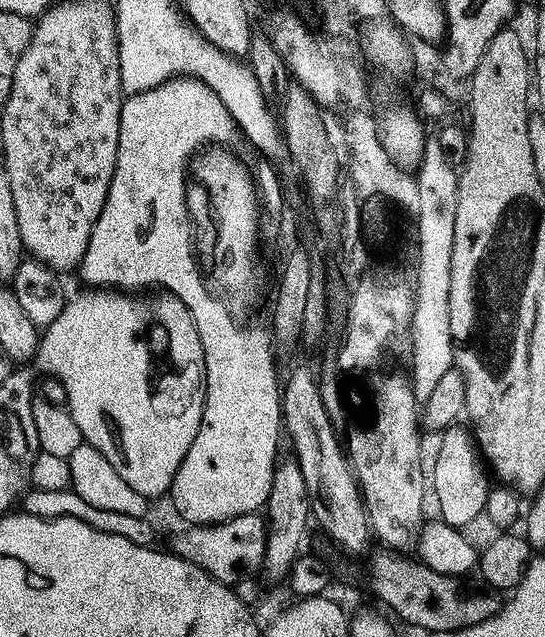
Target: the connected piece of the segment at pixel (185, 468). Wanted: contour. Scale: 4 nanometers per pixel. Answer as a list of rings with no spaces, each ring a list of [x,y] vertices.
[[[177,77],[168,80],[164,84],[156,85],[155,88],[148,89],[146,92],[136,92],[127,94],[122,100],[120,109],[120,145],[118,146],[118,157],[116,159],[116,173],[112,177],[112,185],[108,189],[108,197],[104,201],[104,209],[92,229],[92,237],[88,241],[88,249],[84,253],[81,263],[78,264],[77,274],[82,274],[82,279],[87,288],[90,289],[121,289],[126,293],[142,293],[145,287],[162,287],[163,292],[175,295],[184,303],[190,311],[190,316],[194,318],[196,329],[200,333],[200,341],[204,345],[204,365],[206,366],[206,404],[202,410],[202,424],[180,465],[180,469],[174,478],[174,484],[170,486],[169,498],[174,498],[174,507],[186,518],[185,522],[190,525],[200,523],[223,523],[226,519],[240,517],[257,512],[265,508],[269,501],[269,491],[272,489],[273,473],[278,453],[278,431],[283,430],[282,416],[282,397],[280,394],[280,383],[278,385],[278,371],[274,368],[274,349],[272,335],[264,326],[262,327],[241,327],[236,320],[230,316],[230,311],[217,299],[210,295],[206,288],[206,283],[202,280],[202,271],[198,268],[198,259],[194,256],[194,231],[190,228],[190,211],[186,208],[186,175],[188,179],[188,167],[186,171],[186,158],[190,154],[201,152],[211,145],[225,145],[227,148],[237,148],[237,143],[242,143],[243,134],[239,130],[232,114],[224,107],[220,98],[198,79]]]

